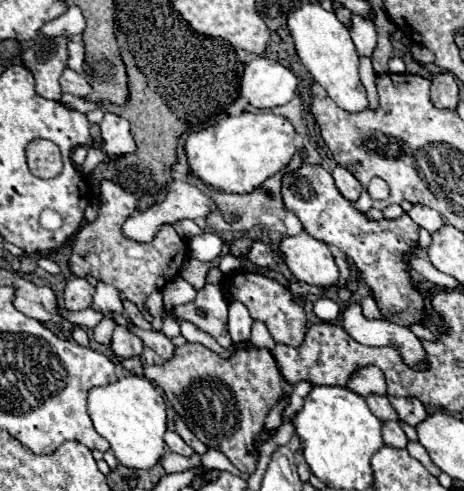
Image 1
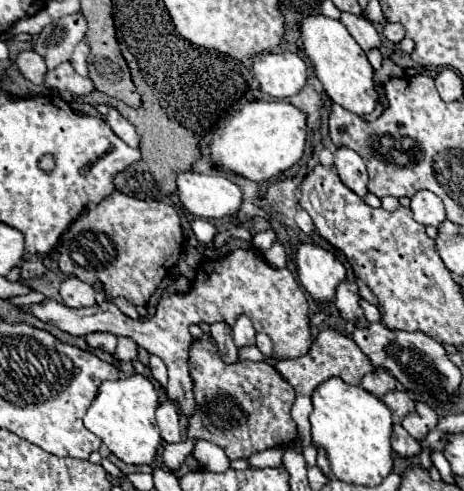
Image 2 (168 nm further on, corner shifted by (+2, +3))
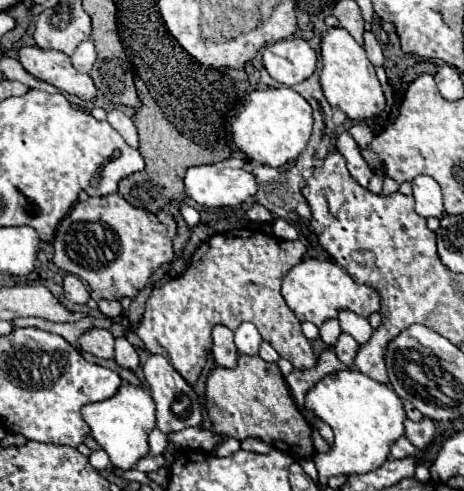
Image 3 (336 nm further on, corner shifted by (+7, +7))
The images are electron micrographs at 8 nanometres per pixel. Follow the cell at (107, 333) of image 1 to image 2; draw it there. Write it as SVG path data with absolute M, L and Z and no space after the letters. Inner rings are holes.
M90 333L86 335L86 343L94 349L102 349L106 353L114 353L116 337L112 333Z

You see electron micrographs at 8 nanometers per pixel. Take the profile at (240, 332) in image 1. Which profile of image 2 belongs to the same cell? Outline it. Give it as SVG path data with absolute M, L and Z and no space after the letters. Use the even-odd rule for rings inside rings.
M238 317L236 325L232 327L232 335L236 347L248 347L256 343L256 329L252 327L252 321L248 317Z

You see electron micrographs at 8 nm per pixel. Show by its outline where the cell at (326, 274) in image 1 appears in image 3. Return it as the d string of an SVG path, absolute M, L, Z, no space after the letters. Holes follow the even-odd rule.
M315 257L303 259L285 275L281 293L299 321L311 321L317 327L321 327L323 321L337 317L339 309L351 309L361 317L369 317L373 311L379 311L379 295L371 287L355 283L339 265L331 261L319 261Z

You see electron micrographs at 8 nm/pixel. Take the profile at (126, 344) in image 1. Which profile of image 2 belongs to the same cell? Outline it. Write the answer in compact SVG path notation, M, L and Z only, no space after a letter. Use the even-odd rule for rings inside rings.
M118 337L118 347L116 347L116 357L120 359L120 361L136 361L136 357L138 357L138 353L136 353L136 343L132 341L132 339L128 339L128 337Z

